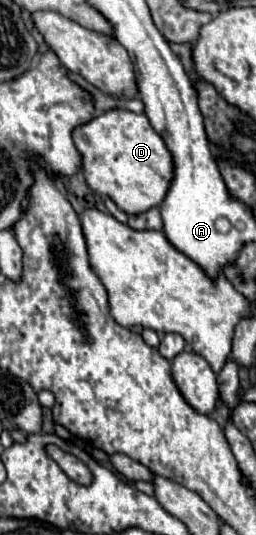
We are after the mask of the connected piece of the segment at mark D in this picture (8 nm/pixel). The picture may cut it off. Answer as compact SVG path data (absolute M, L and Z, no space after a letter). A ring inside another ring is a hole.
M111 108L91 118L87 124L77 126L73 130L73 140L83 158L83 176L93 192L109 196L127 214L139 214L163 202L169 190L169 182L173 178L173 162L165 142L161 142L161 136L151 128L149 118L145 118L145 114L135 114L123 108Z

